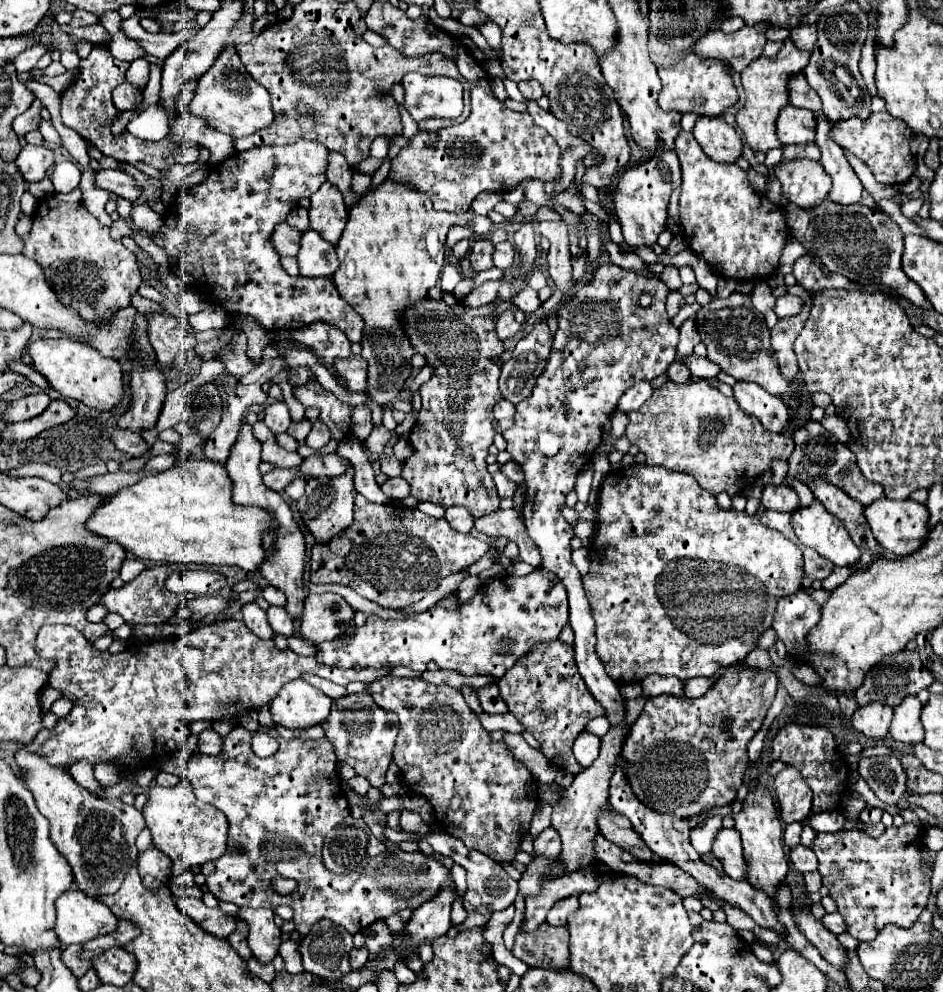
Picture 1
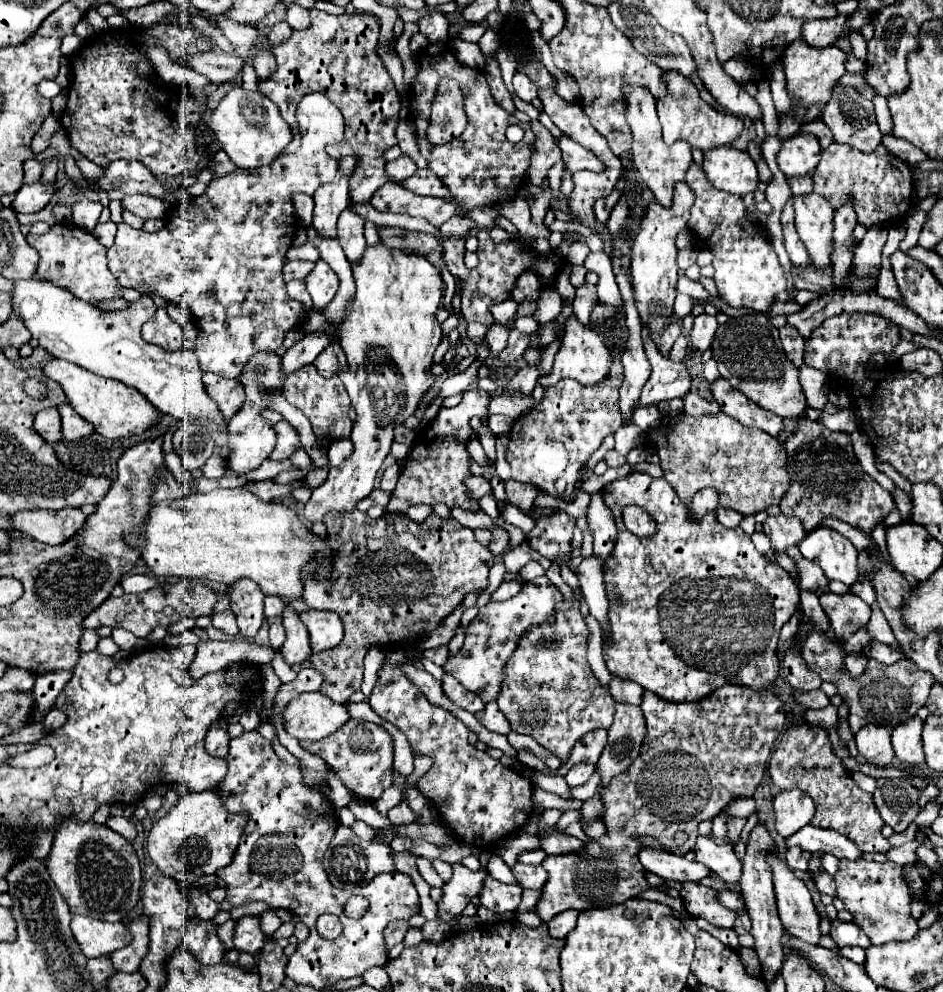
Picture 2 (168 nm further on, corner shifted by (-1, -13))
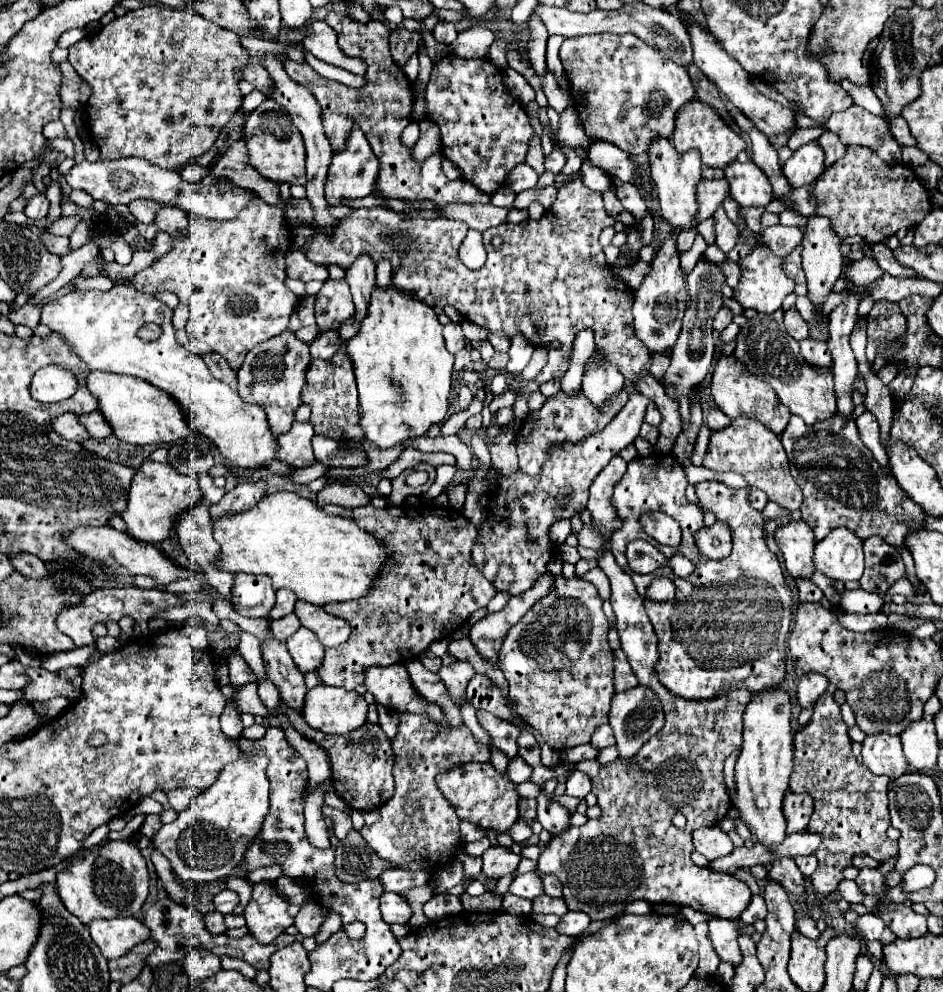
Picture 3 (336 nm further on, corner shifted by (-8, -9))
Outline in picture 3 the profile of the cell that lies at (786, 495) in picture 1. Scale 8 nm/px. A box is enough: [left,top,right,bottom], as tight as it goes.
[774,519,814,579]

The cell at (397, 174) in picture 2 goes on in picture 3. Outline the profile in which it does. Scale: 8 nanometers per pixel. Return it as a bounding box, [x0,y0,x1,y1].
[412,119,440,161]

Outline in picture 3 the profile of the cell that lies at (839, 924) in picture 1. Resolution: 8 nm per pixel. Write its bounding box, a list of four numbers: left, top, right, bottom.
[854,915,896,945]

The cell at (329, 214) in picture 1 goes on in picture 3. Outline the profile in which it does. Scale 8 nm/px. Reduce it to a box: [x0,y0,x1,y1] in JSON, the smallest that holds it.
[326,127,378,205]

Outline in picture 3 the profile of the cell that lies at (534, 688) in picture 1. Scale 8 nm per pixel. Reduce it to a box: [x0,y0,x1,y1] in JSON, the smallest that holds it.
[500,575,614,751]

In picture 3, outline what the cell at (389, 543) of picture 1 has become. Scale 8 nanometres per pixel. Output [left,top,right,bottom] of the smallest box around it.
[318,505,496,689]

